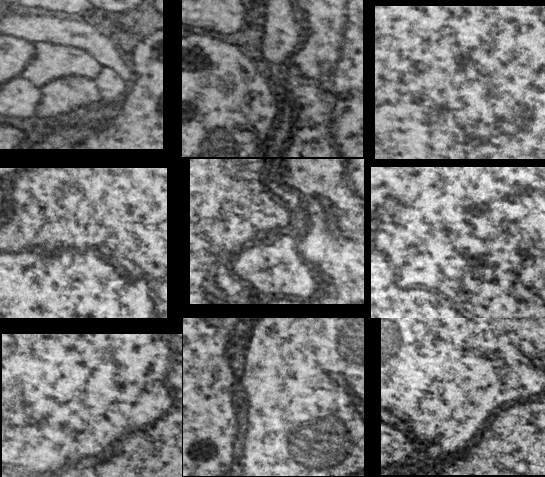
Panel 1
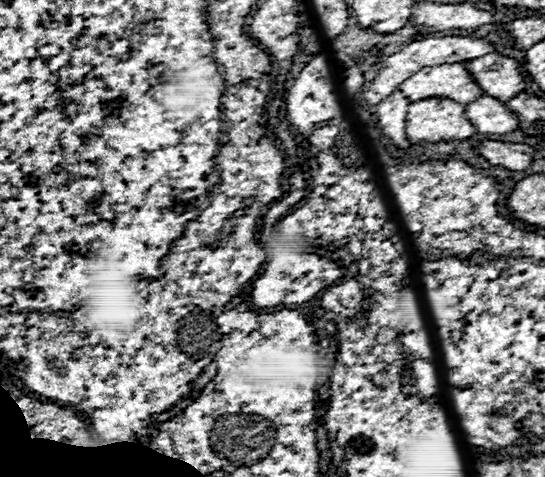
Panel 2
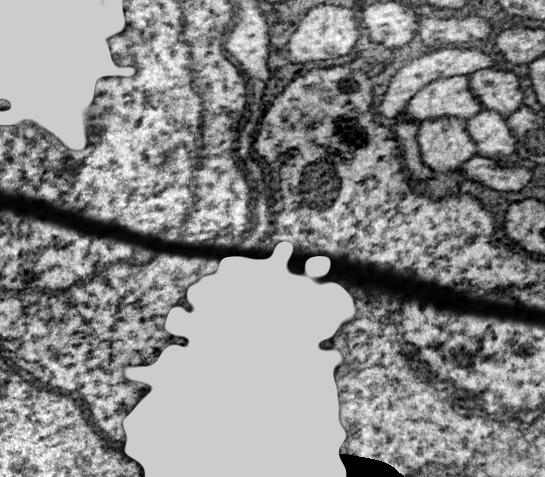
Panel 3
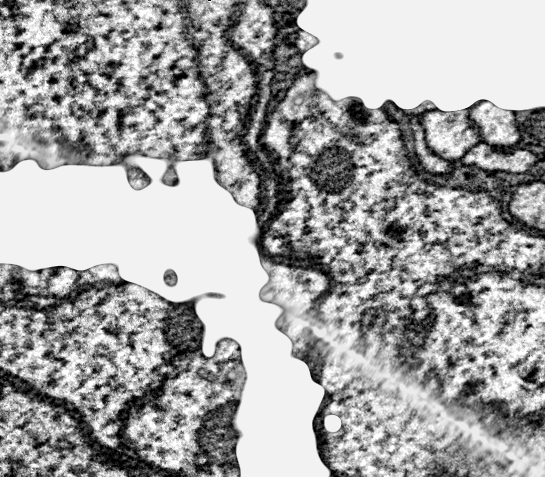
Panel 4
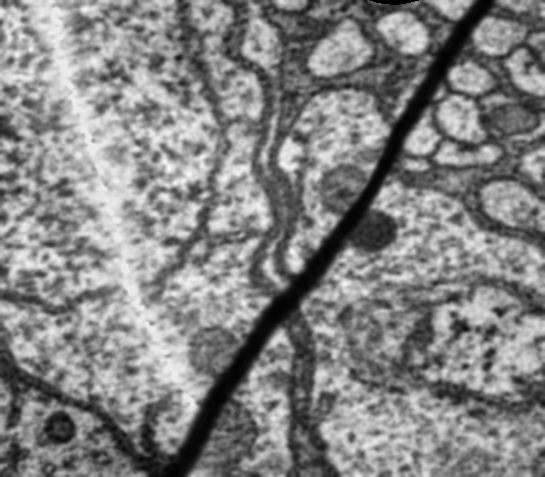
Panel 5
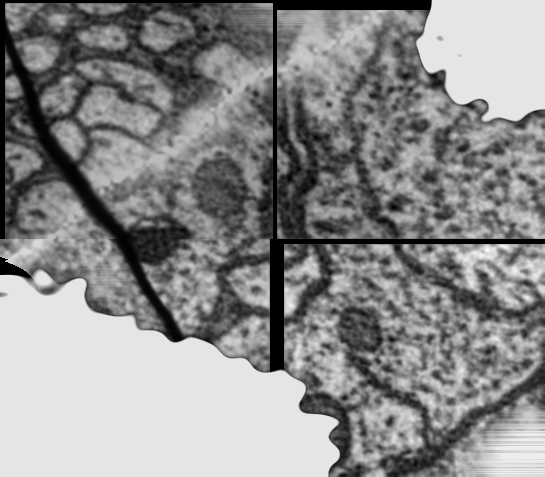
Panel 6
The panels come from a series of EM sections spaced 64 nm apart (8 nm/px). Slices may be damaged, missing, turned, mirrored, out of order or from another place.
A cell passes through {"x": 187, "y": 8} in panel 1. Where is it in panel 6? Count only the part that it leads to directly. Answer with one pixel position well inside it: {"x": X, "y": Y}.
{"x": 223, "y": 63}

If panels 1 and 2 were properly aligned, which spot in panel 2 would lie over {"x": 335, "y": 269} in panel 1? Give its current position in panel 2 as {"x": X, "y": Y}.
{"x": 228, "y": 280}

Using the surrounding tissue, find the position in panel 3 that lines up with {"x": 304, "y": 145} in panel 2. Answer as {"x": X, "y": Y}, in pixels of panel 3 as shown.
{"x": 273, "y": 175}

